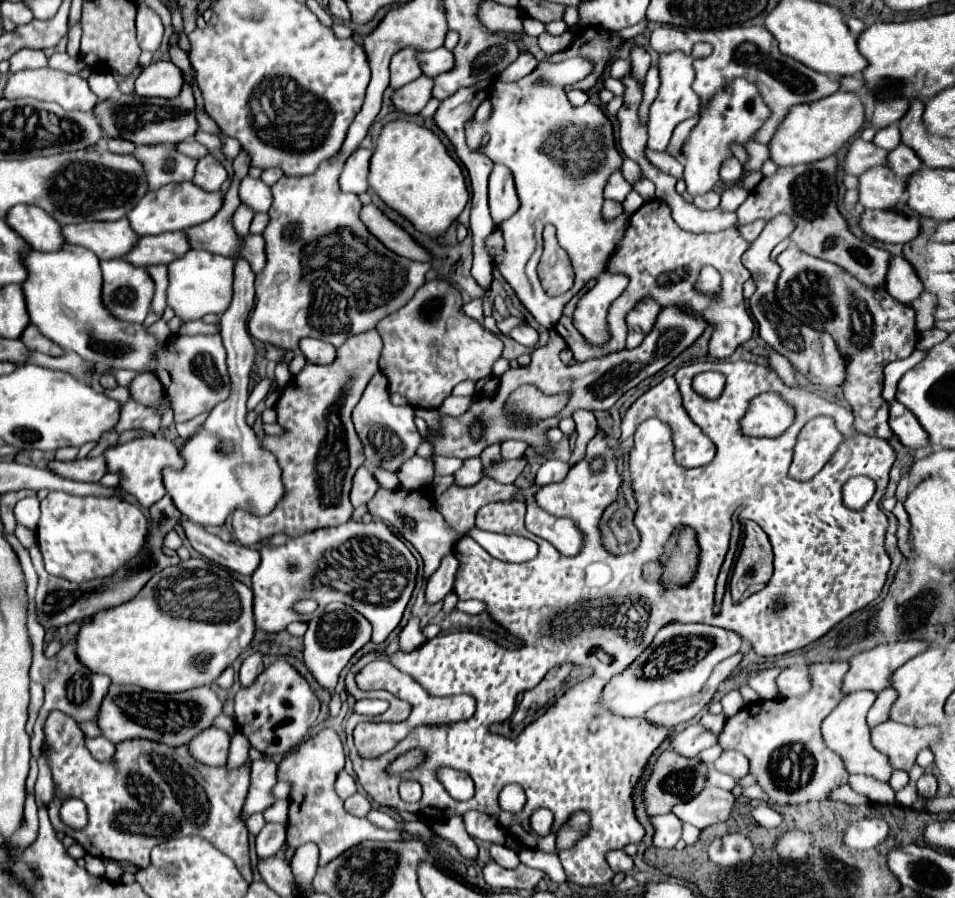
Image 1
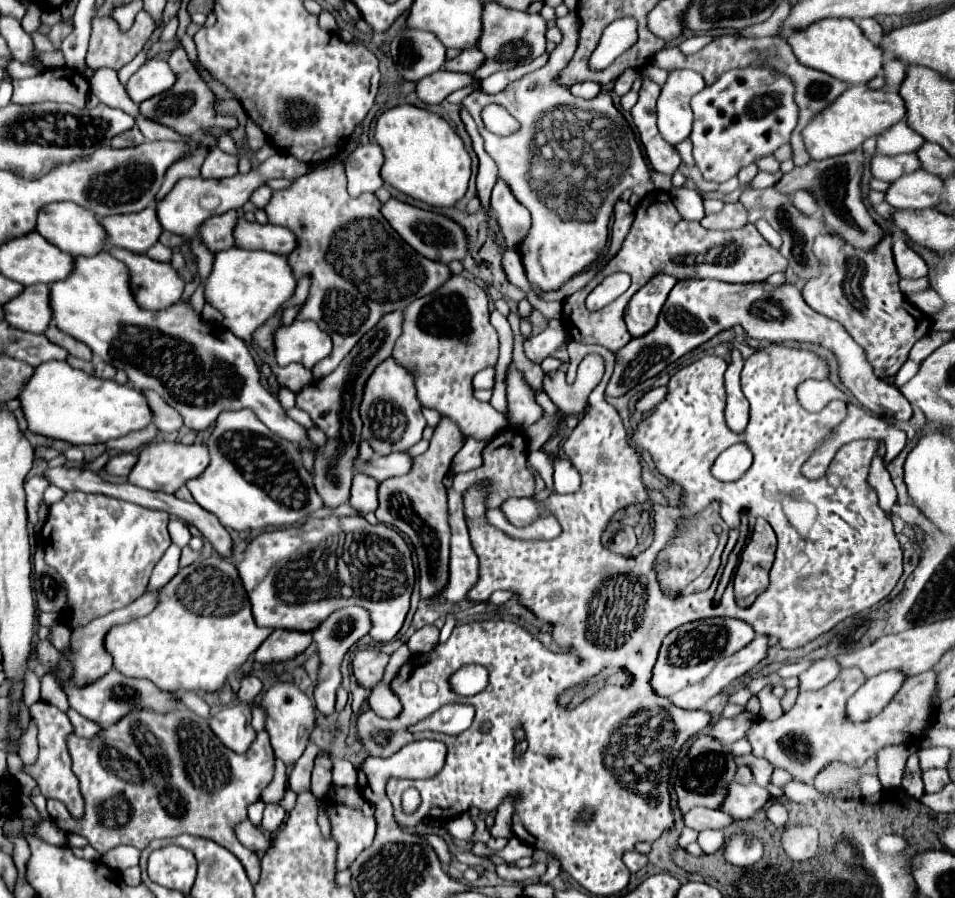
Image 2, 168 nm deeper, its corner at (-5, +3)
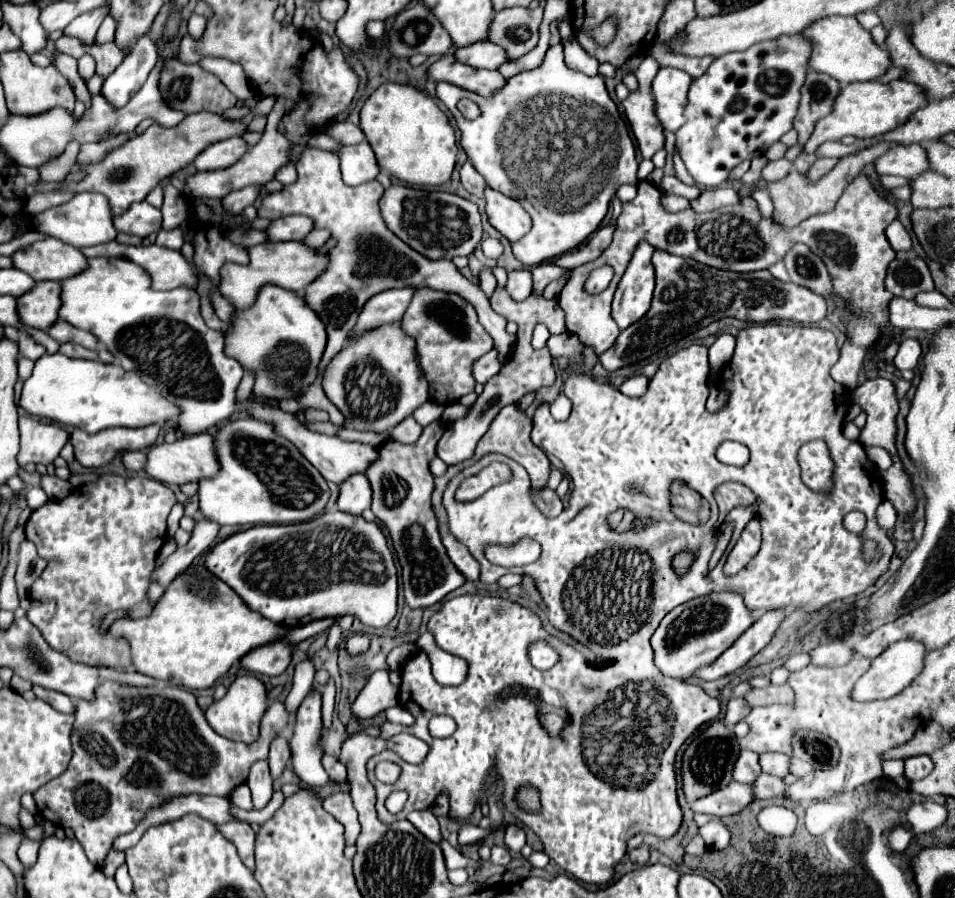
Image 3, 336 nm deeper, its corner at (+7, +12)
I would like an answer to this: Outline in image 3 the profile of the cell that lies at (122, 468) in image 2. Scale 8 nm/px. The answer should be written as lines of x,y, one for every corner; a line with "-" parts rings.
130,451
130,453
124,453
122,463
128,469
132,469
132,471
142,471
144,465
146,465
146,451

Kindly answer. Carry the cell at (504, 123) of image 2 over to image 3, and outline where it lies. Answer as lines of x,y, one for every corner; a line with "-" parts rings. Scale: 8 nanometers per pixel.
462,99
462,101
458,103
458,111
460,111
464,117
468,117
468,119
474,119
474,117
480,115
480,109
478,109
476,103
472,103
470,99

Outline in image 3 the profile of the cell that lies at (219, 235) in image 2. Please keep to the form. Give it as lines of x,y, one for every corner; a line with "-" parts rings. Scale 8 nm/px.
248,185
244,189
238,189
238,191
232,191
230,195
224,197
224,207
230,211
230,213
240,213
244,207
252,205
260,193
262,185

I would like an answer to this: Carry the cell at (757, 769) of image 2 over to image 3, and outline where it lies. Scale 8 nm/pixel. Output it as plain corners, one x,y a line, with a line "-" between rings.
762,753
760,765
764,773
786,777
790,773
790,755
784,753

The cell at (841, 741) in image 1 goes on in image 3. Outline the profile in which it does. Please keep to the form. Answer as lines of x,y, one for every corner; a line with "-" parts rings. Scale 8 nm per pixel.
908,639
908,641
892,643
884,653
880,653
872,661
872,667
858,679
852,697
856,697
856,701
872,701
872,699
888,699
898,695
920,675
924,667
924,655
926,655
926,647
922,641

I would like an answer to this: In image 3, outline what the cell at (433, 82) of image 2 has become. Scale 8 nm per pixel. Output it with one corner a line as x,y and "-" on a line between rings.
452,51
440,57
428,69
428,77
432,81
448,81
452,85
458,85
462,89
474,91
484,97
492,97
496,91
500,91
506,85
506,77
502,77
498,71
476,69
476,67
464,65
454,57

